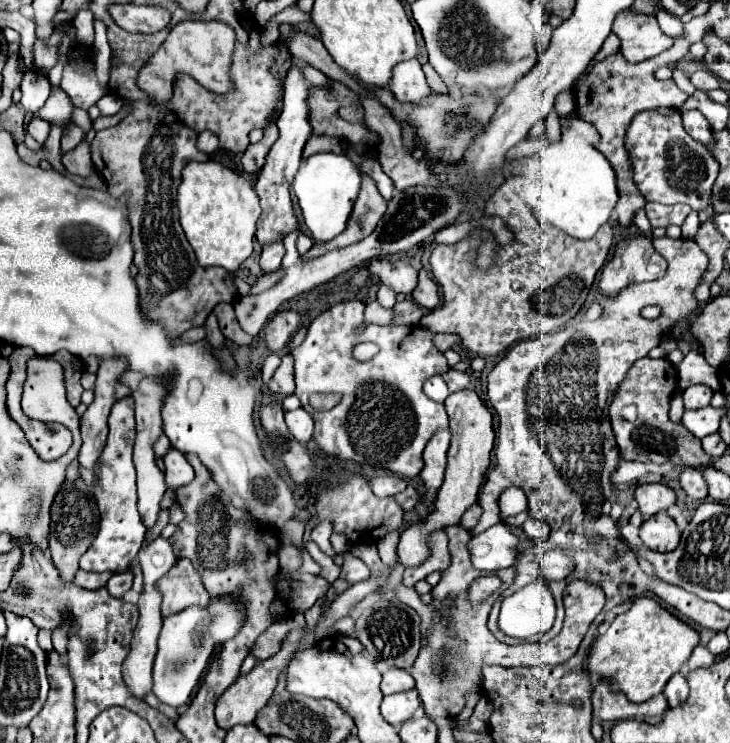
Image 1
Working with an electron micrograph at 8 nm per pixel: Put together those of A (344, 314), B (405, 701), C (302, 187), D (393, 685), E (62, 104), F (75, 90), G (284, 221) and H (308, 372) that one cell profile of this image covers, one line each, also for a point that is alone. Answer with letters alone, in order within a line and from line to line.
A H
B
C
D
E
F
G

